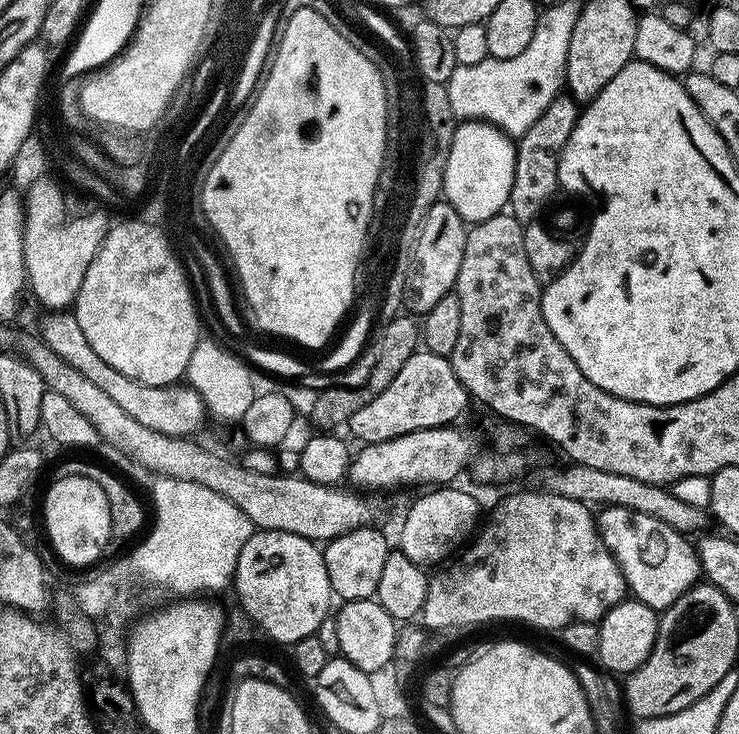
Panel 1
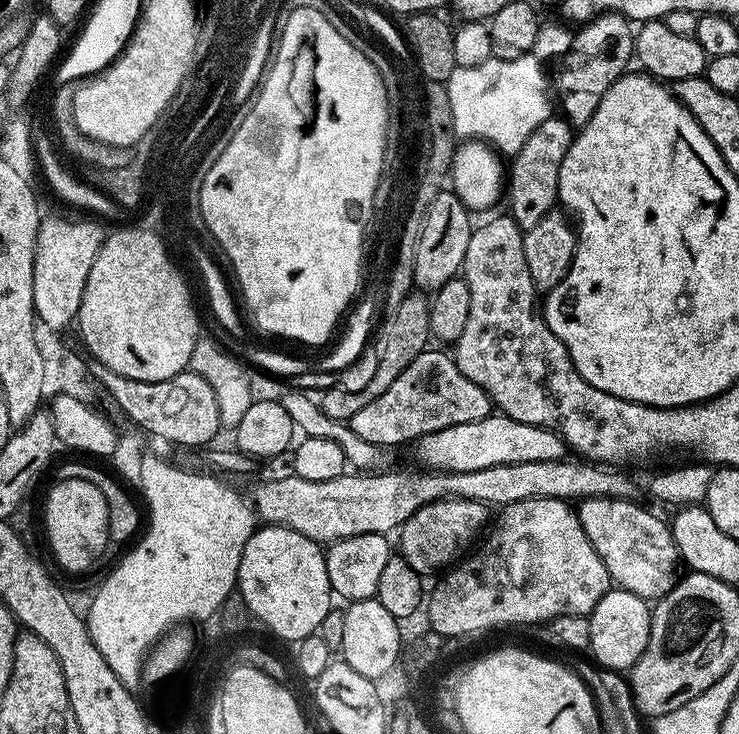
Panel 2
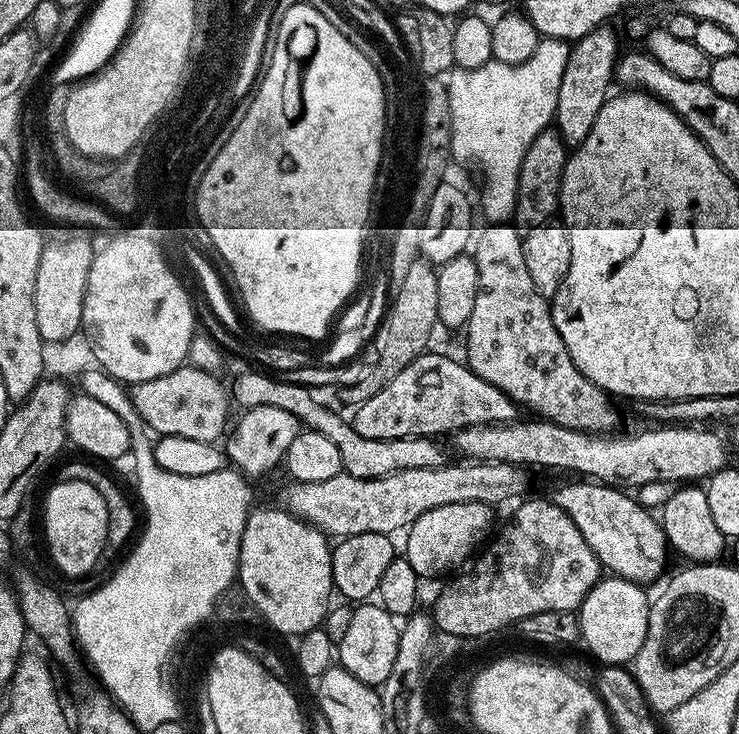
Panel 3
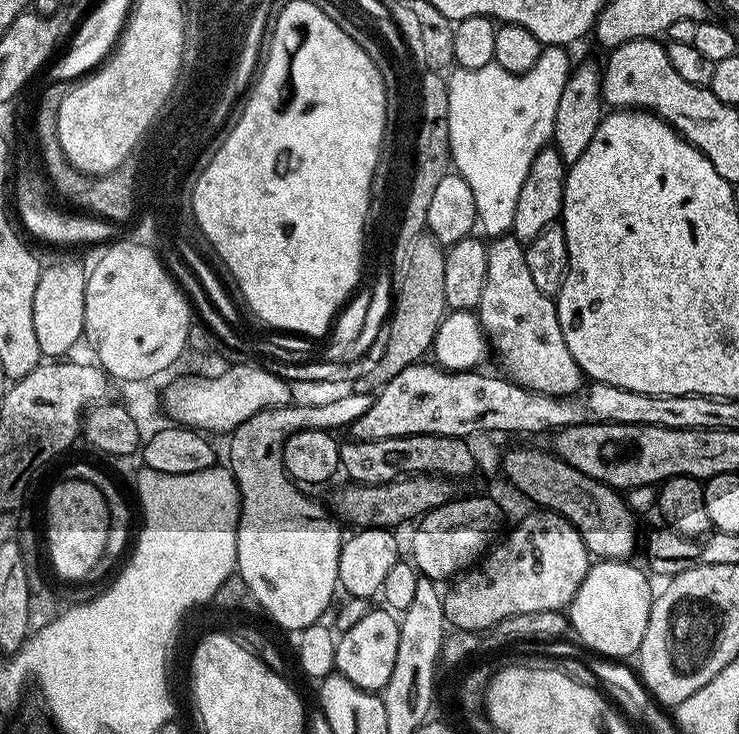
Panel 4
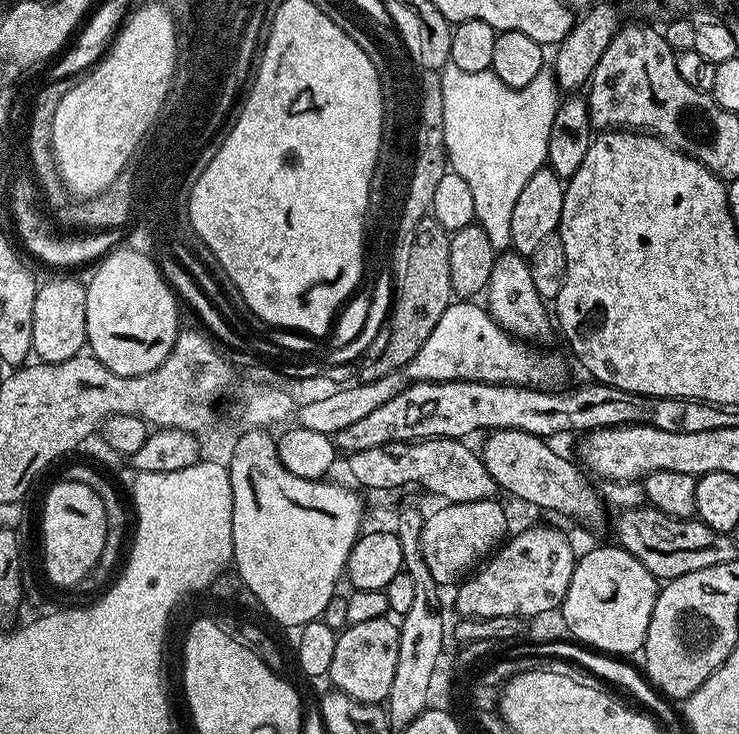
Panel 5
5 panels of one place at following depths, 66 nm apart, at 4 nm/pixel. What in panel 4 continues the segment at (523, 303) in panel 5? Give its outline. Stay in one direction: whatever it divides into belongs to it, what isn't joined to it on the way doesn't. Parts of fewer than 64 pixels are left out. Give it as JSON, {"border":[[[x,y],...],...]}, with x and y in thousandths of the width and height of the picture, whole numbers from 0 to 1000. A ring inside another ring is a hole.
{"border":[[[691,319],[660,332],[658,390],[652,390],[647,429],[660,473],[686,516],[740,540],[777,540],[792,527],[793,514],[760,460],[751,407],[728,395],[712,362],[710,334]]]}

